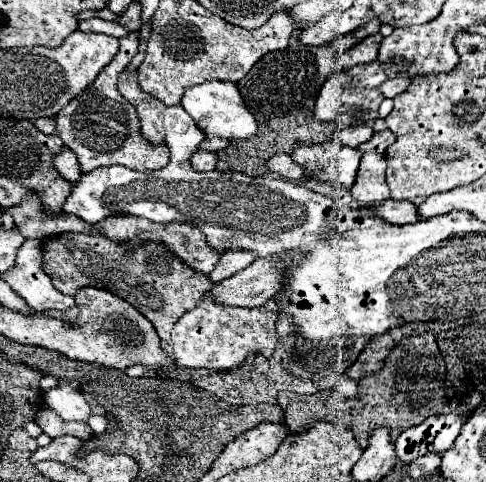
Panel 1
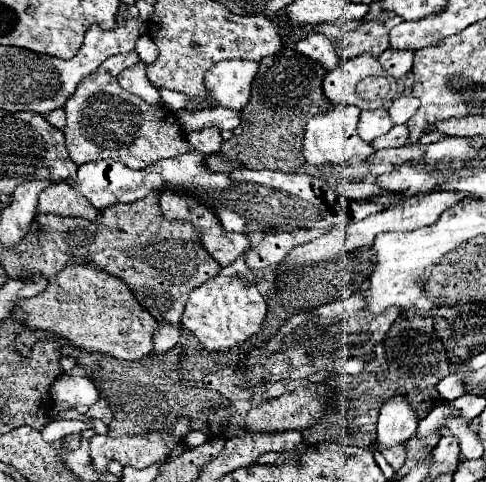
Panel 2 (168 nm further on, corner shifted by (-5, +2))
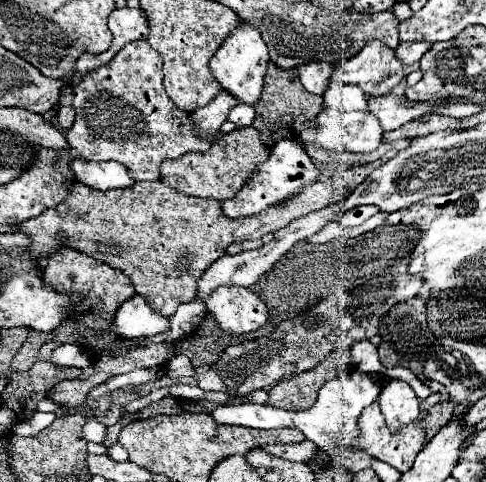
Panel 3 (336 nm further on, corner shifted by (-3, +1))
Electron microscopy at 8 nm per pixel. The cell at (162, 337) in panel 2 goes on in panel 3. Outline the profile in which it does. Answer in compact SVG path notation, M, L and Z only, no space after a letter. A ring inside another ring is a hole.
M193 299L189 303L181 303L177 313L169 317L169 331L153 335L151 343L175 343L181 341L185 335L189 335L207 315L205 303L199 299Z

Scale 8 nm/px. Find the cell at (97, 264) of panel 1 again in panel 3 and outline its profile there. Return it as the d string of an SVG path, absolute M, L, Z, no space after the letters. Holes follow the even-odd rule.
M391 151L375 163L337 171L335 177L315 181L287 203L249 219L229 219L221 215L217 201L181 195L161 181L137 181L133 187L109 191L93 191L75 183L61 205L27 219L19 225L19 233L25 233L31 239L27 251L35 267L43 267L43 259L61 247L77 249L123 271L153 311L171 317L177 311L177 305L193 301L197 279L213 261L225 255L227 245L233 241L241 243L247 239L261 239L265 233L273 233L297 217L339 203L349 195L349 191L363 183L371 169L379 167L393 155L395 153Z

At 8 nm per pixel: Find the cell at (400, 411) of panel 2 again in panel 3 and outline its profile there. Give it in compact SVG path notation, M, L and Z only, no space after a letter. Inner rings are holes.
M389 381L377 401L391 431L399 431L419 419L419 399L405 381Z

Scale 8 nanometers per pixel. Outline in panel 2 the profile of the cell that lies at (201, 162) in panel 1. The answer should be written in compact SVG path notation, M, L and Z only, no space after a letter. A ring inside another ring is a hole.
M209 126L209 128L201 128L197 132L187 134L187 140L193 144L193 148L201 154L215 154L221 148L221 130L217 126Z

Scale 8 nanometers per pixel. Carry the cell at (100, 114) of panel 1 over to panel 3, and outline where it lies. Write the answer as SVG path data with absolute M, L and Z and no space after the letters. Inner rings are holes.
M135 41L125 45L109 63L89 71L81 81L73 85L73 109L75 109L75 123L65 137L69 147L79 151L79 159L85 161L117 161L131 171L135 181L157 181L159 167L165 159L179 159L191 151L209 151L213 139L197 137L191 115L179 111L173 101L167 97L163 87L163 71L161 71L161 57L155 49L149 47L147 41Z

